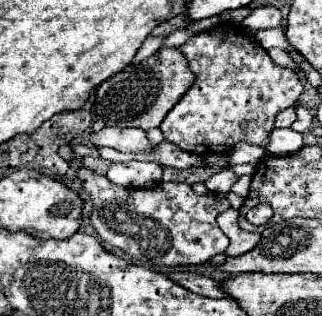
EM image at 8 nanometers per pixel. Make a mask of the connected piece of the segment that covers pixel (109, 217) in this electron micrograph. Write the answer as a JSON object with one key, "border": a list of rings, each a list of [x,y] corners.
{"border":[[[82,168],[78,172],[82,178],[82,186],[86,192],[92,194],[94,210],[92,210],[92,226],[100,240],[120,248],[128,256],[132,256],[140,264],[150,266],[188,266],[188,264],[204,264],[216,254],[224,254],[228,248],[228,238],[222,234],[222,230],[216,224],[216,216],[220,210],[224,212],[230,208],[230,202],[220,194],[204,194],[198,196],[188,184],[178,182],[162,182],[156,188],[124,188],[112,184],[106,176],[94,174],[88,168]]]}

